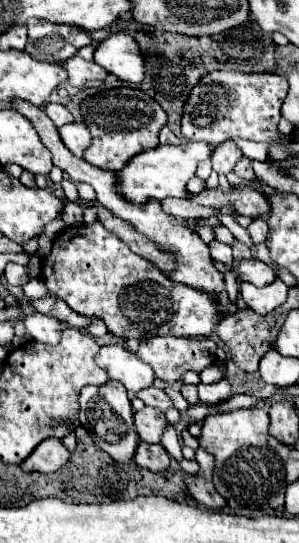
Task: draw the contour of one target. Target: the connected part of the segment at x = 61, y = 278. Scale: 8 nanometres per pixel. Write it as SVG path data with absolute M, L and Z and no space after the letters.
M99 220L91 226L69 226L55 240L49 256L43 262L41 278L45 280L49 292L65 300L75 312L83 316L99 316L111 334L119 338L137 338L145 340L151 336L183 336L183 338L201 338L211 336L221 320L219 298L213 292L195 290L193 286L177 284L167 278L153 262L131 252L129 246L109 232Z

